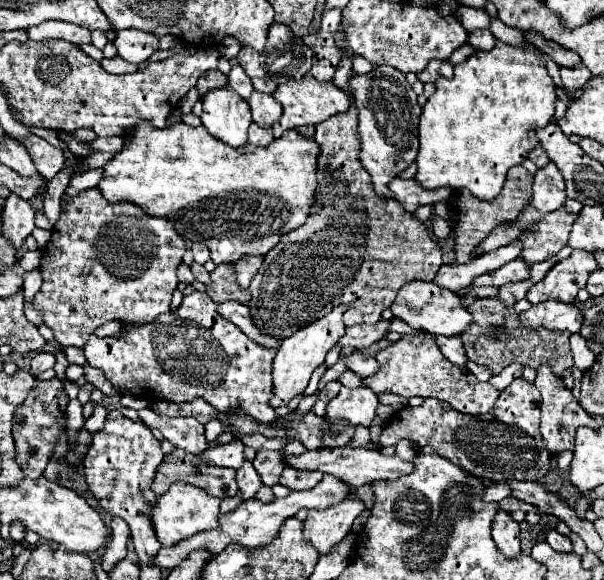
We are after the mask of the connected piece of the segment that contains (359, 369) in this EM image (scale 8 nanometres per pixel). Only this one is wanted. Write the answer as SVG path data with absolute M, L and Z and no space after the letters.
M351 353L345 357L345 363L347 363L347 369L351 369L363 377L369 377L371 373L379 371L379 361L365 353Z

